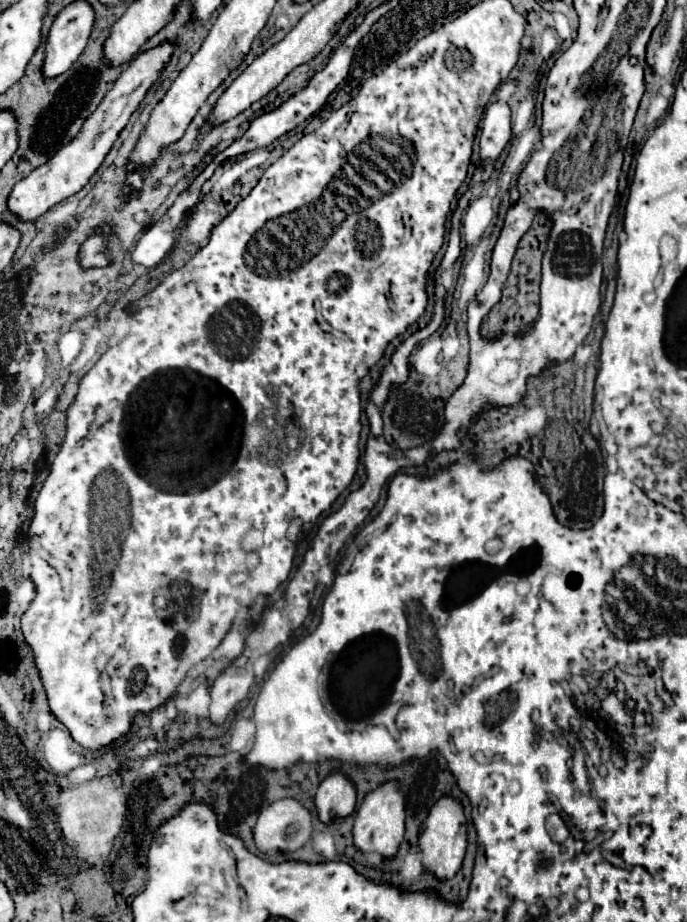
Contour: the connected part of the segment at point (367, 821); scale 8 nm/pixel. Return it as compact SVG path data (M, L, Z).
M386 783L374 791L370 791L360 805L352 829L354 847L362 853L378 853L380 857L396 857L398 847L404 839L404 797L398 783Z

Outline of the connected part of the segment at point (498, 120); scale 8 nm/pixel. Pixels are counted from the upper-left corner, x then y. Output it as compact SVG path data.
M492 103L482 119L480 157L484 165L476 169L471 181L480 183L490 178L494 170L494 161L506 147L508 139L510 139L510 107L506 103Z

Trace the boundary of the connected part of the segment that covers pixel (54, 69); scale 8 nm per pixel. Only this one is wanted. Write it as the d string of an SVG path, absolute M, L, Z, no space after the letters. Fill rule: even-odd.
M76 1L62 9L48 33L46 55L40 67L46 79L62 75L82 55L94 23L94 11L86 1Z

